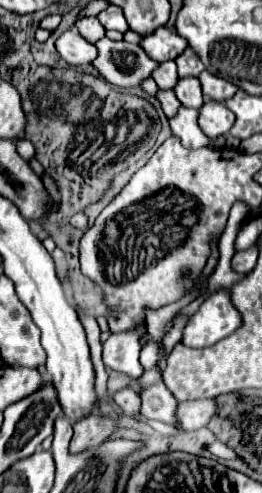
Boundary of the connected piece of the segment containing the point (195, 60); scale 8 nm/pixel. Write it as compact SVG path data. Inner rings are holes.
M188 46L186 52L176 58L178 64L178 76L186 78L186 76L200 76L200 72L204 70L204 64L200 62L200 58L196 56L196 52L192 52L192 48Z

